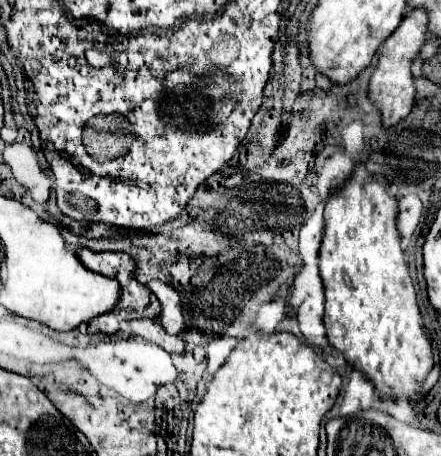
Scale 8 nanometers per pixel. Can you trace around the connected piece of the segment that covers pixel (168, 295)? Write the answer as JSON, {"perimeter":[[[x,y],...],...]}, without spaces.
{"perimeter":[[[150,281],[148,289],[158,297],[162,311],[160,311],[160,325],[166,329],[166,333],[170,335],[180,335],[182,331],[186,331],[186,323],[184,323],[184,315],[182,315],[182,301],[180,295],[174,287],[162,283],[162,281]]]}

